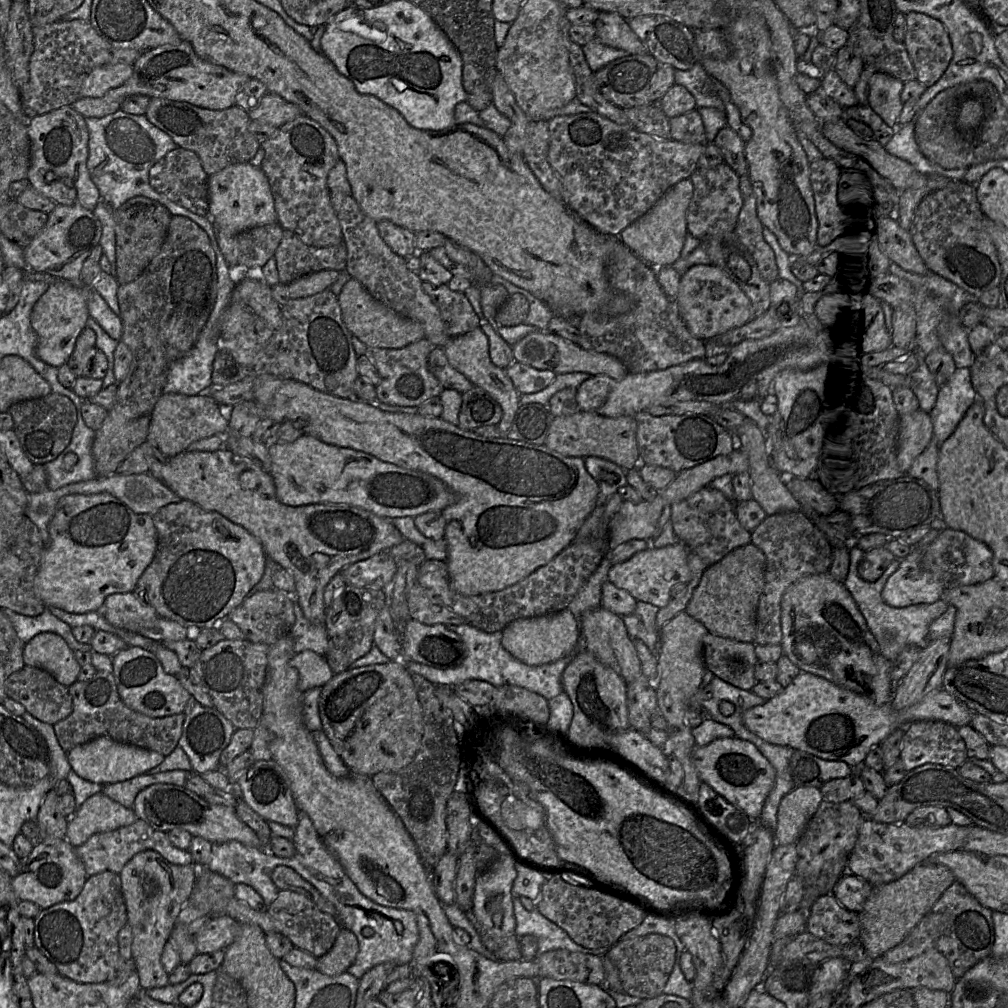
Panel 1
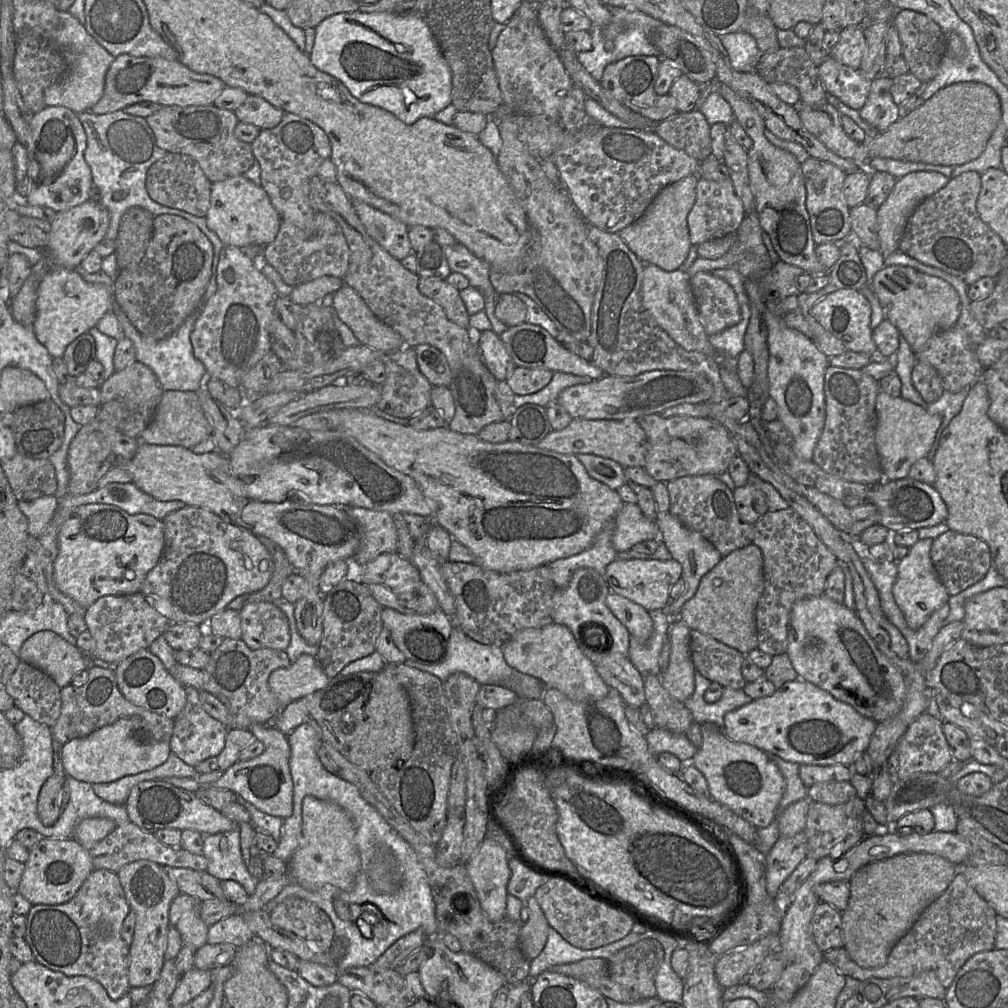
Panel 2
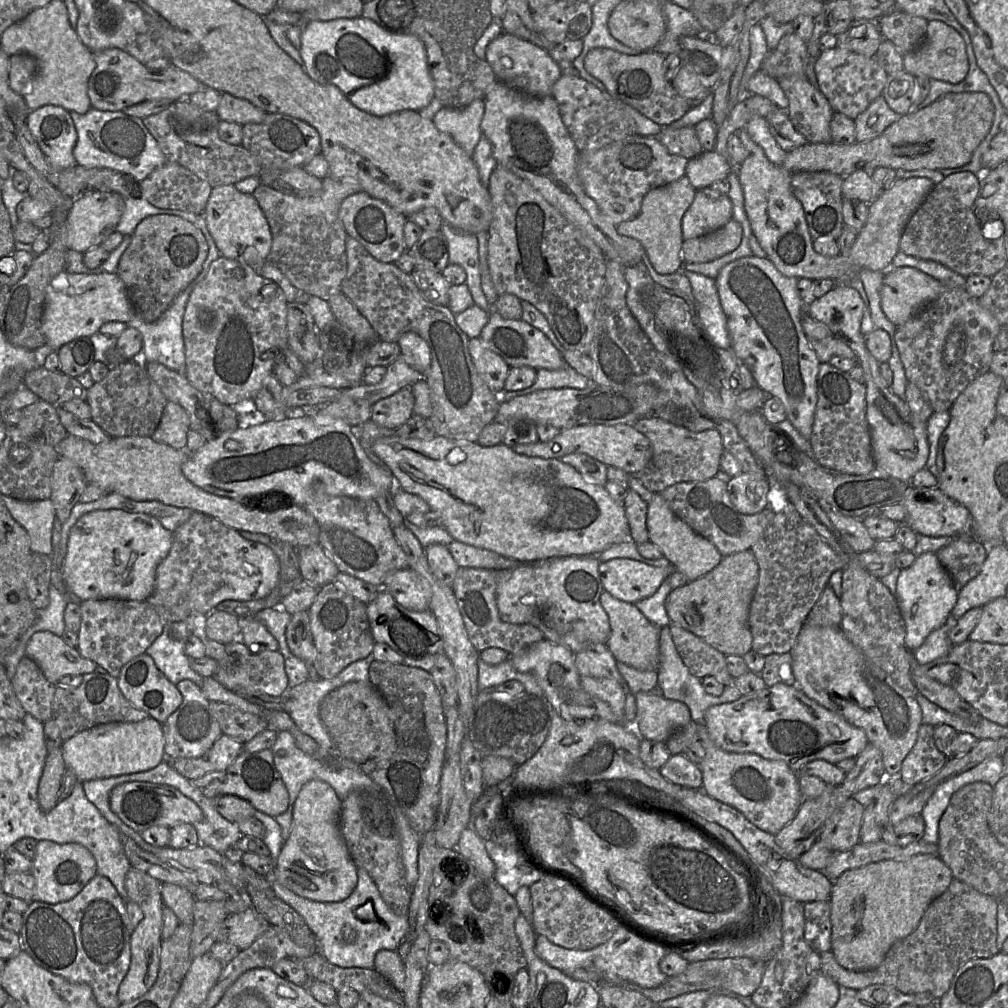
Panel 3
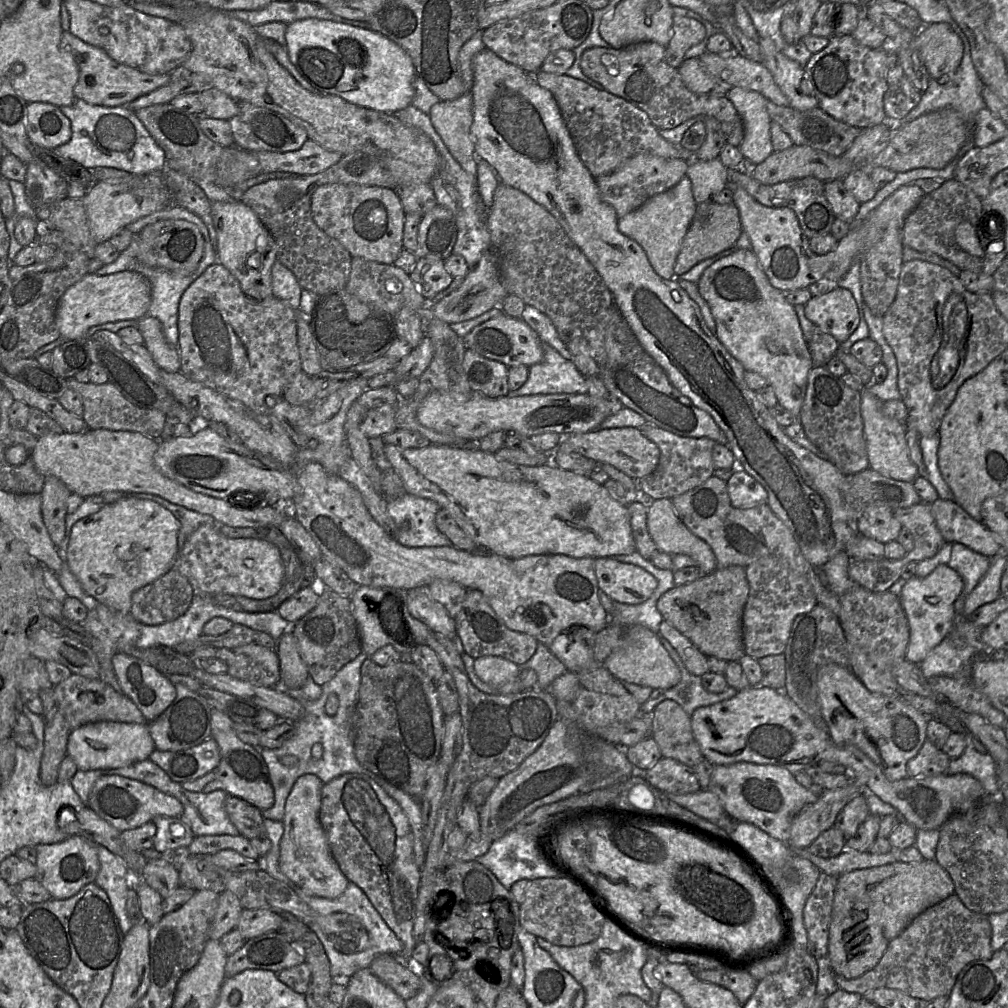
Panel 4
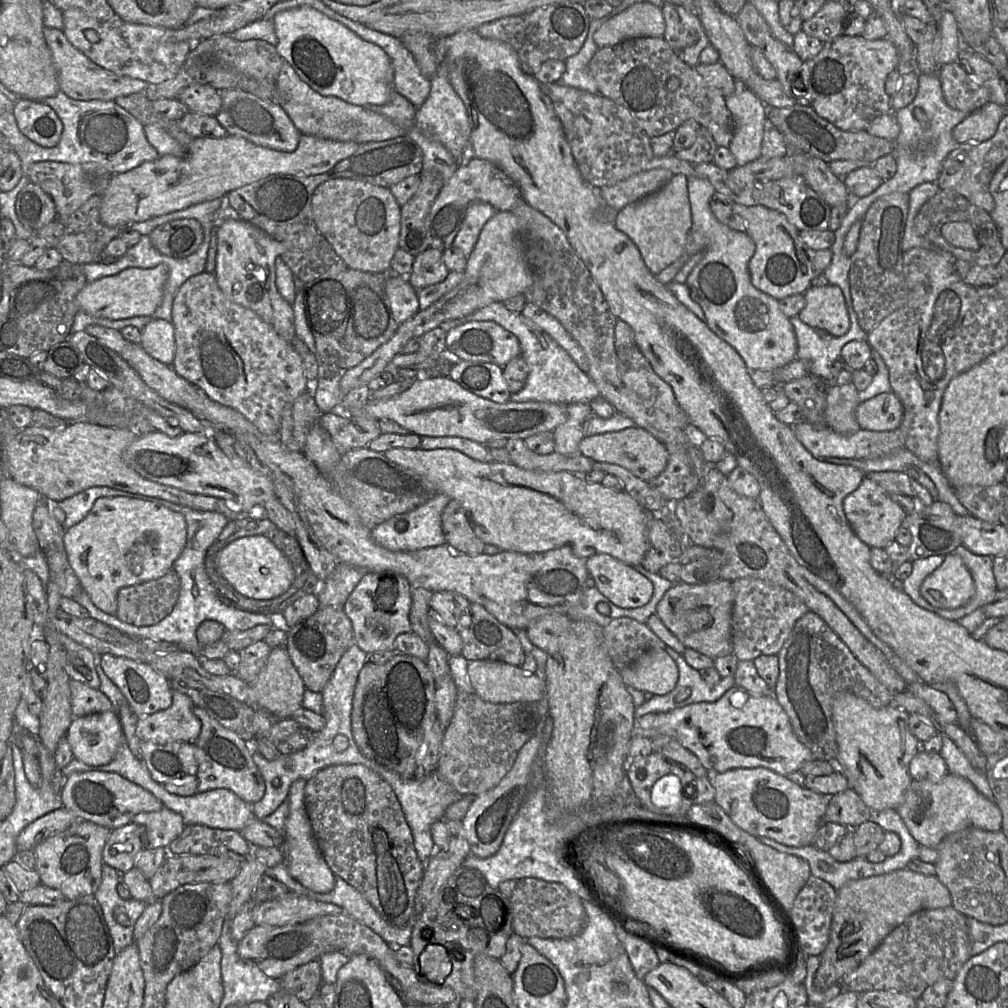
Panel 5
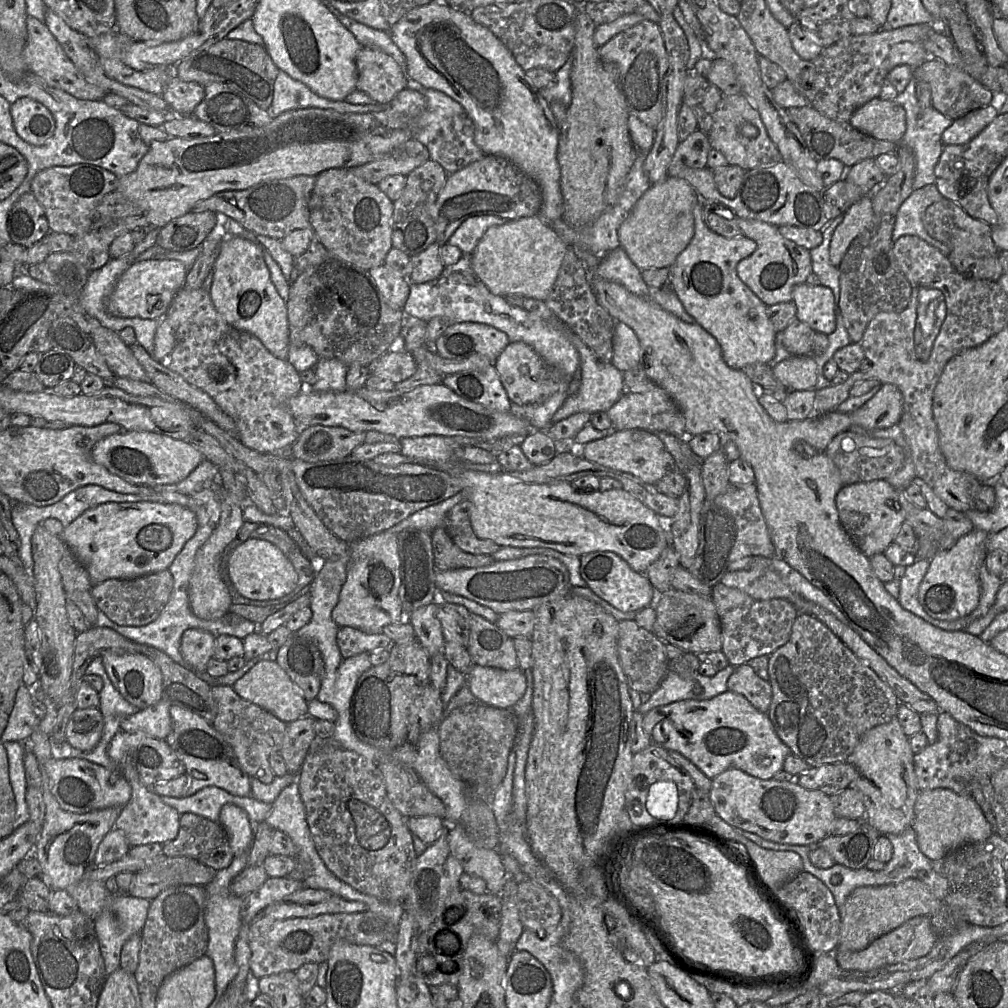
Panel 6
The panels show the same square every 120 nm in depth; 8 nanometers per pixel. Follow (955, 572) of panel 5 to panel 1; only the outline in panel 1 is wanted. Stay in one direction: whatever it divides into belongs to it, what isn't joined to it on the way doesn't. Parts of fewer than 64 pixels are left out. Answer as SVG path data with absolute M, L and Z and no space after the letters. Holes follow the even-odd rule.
M931 529L904 559L899 559L897 571L887 581L883 600L890 606L903 608L918 604L932 604L942 598L944 587L923 568L922 554L941 531Z

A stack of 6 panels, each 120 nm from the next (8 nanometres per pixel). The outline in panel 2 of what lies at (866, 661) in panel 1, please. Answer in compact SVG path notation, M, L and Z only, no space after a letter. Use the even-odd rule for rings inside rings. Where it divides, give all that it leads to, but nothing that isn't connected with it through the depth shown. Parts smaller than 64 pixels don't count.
M824 594L803 598L794 603L789 616L786 654L798 678L830 692L835 699L851 705L861 715L877 723L896 715L904 704L906 678L878 648L854 609Z

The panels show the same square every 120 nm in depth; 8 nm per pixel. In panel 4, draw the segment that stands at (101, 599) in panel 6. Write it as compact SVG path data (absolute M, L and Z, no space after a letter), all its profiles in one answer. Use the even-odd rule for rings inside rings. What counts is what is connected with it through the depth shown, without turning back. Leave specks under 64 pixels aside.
M171 569L132 594L129 614L143 625L160 625L182 616L193 596L189 581Z

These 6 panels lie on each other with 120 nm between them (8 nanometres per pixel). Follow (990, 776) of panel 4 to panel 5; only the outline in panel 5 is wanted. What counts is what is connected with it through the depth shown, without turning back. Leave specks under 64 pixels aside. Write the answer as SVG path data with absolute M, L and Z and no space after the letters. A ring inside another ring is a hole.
M938 732L942 736L942 748L940 751L940 755L945 760L949 774L959 775L963 778L969 780L975 788L982 793L987 799L992 802L995 802L995 797L988 783L985 772L980 772L974 769L966 756L962 753L962 751L957 747L957 745L946 735Z

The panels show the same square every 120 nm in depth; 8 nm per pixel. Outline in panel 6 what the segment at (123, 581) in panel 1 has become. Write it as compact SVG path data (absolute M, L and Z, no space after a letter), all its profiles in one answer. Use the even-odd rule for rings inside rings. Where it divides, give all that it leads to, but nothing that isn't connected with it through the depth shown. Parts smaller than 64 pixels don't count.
M150 501L107 502L82 513L64 528L61 538L87 570L92 587L108 579L132 579L169 568L197 530L193 511L179 504Z

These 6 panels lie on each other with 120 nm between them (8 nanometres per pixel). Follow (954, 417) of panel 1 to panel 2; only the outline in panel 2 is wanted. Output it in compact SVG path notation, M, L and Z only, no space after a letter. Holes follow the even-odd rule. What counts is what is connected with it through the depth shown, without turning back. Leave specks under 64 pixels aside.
M964 388L956 393L943 391L942 395L936 401L927 405L926 410L928 413L937 414L941 417L941 424L936 432L933 444L926 456L929 460L933 461L934 459L943 431L953 417L960 412L963 402L967 397L968 389L969 388Z

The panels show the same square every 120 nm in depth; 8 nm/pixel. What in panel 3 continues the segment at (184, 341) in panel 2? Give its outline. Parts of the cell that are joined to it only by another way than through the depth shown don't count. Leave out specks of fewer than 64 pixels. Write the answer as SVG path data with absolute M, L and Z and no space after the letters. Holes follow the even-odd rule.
M210 252L204 261L200 274L175 298L166 312L153 323L142 320L134 314L132 319L127 322L128 327L137 329L143 336L143 349L140 358L145 362L157 362L165 365L169 369L184 374L185 369L185 344L183 338L183 318L189 296L196 284L202 281L208 273L210 267Z

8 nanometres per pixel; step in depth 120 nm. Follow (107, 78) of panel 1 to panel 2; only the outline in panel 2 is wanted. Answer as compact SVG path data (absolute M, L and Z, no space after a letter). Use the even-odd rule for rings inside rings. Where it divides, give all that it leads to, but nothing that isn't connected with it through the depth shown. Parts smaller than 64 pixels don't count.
M69 11L59 13L57 24L49 25L49 30L44 31L44 38L61 50L69 60L64 77L44 91L45 105L67 107L76 114L89 111L103 96L106 74L115 57Z

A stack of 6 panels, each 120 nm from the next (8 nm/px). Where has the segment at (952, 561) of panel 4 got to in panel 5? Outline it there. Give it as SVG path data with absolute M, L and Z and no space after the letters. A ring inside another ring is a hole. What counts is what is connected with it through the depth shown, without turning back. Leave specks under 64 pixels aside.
M963 545L957 547L954 553L961 557L969 570L975 585L975 593L965 605L955 609L942 609L929 605L935 609L935 614L945 619L958 621L990 603L995 596L997 586L993 574L993 557L973 554Z

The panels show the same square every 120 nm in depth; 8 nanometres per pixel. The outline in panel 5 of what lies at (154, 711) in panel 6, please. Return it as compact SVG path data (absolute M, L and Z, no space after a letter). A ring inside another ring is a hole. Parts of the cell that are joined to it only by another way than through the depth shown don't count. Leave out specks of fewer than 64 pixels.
M173 691L172 704L165 710L140 717L135 735L141 742L167 744L194 743L201 731L201 721L193 713L191 699Z

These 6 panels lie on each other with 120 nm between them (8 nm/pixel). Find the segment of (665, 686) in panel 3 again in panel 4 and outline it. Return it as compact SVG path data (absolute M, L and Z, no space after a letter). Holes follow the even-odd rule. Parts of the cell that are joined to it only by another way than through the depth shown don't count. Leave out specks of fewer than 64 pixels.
M664 638L660 639L669 656L678 667L681 679L676 686L663 690L656 698L648 699L640 704L639 714L651 714L661 701L673 700L691 716L699 707L730 699L737 694L738 690L729 685L720 693L707 691L701 683L701 677L690 673L672 645Z

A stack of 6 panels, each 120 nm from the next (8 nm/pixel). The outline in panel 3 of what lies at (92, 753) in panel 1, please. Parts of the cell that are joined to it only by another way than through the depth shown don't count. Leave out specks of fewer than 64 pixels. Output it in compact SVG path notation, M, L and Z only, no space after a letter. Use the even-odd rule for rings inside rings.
M150 717L139 722L110 722L92 727L90 729L81 731L76 735L74 735L73 737L63 741L61 749L62 749L62 756L66 768L71 769L76 774L80 782L84 782L88 780L103 779L113 776L120 776L124 774L132 774L136 772L150 770L156 767L159 763L161 763L166 758L164 746L165 746L165 739L162 730L162 723Z

